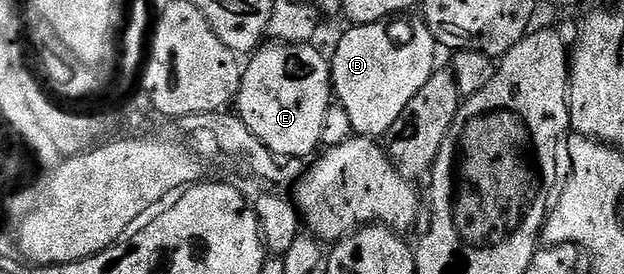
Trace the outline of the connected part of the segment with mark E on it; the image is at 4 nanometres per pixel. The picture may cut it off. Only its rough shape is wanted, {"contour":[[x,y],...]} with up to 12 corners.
{"contour":[[317,46],[248,57],[235,112],[278,158],[322,147],[331,64]]}

